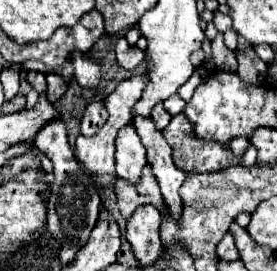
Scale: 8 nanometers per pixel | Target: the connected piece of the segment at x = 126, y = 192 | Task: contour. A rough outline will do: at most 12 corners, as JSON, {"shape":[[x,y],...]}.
{"shape":[[149,166],[139,184],[117,178],[113,188],[123,218],[141,204],[161,210],[163,196]]}

